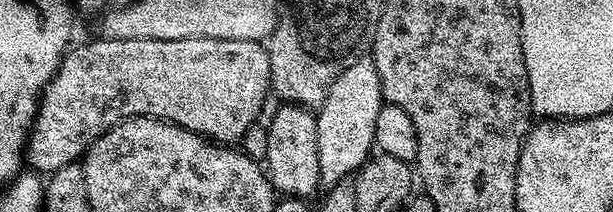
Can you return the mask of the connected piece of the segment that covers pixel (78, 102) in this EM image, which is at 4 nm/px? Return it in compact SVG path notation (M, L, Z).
M99 38L89 44L80 44L71 49L60 62L60 69L55 78L46 85L40 95L40 105L36 111L36 121L28 133L26 145L26 160L37 173L51 174L62 166L79 161L94 141L102 134L106 134L115 124L121 124L130 116L153 116L159 120L171 120L173 124L182 126L186 130L196 132L199 136L211 138L221 146L239 145L239 140L252 128L252 123L260 116L264 108L264 99L270 96L272 75L270 74L270 58L268 49L258 40L219 40L218 38L182 38L181 40L109 40Z

